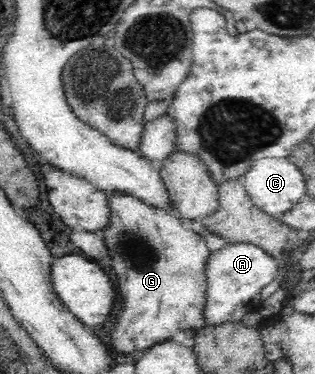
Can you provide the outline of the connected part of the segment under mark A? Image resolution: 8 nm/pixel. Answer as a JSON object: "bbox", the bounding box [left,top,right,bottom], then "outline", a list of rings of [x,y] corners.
{"bbox":[204,242,282,324],"outline":[[[252,242],[229,243],[210,253],[208,267],[206,267],[208,278],[206,307],[204,307],[206,324],[237,322],[242,319],[246,307],[256,309],[256,303],[252,303],[256,301],[254,297],[258,297],[260,291],[276,279],[282,269],[280,262],[280,259],[270,256],[265,249]]]}

